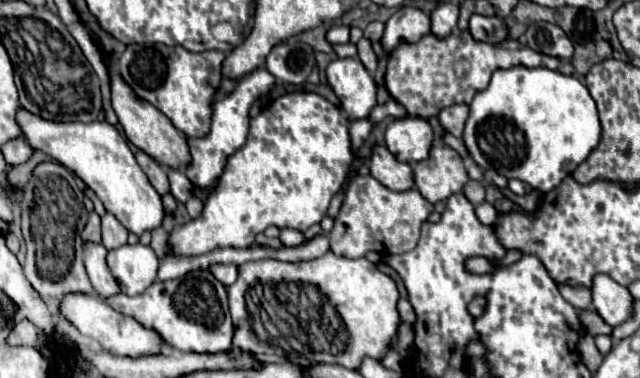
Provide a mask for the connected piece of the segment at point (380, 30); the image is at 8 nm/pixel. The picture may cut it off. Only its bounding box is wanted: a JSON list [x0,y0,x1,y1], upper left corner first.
[364,22,384,42]

